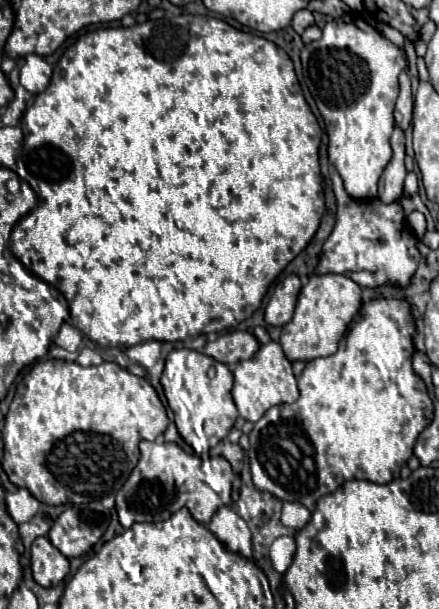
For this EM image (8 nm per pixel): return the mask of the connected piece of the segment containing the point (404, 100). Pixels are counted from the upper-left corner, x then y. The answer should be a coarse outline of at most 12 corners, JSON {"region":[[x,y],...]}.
{"region":[[400,73],[400,97],[396,101],[394,119],[406,129],[412,119],[410,77]]}

